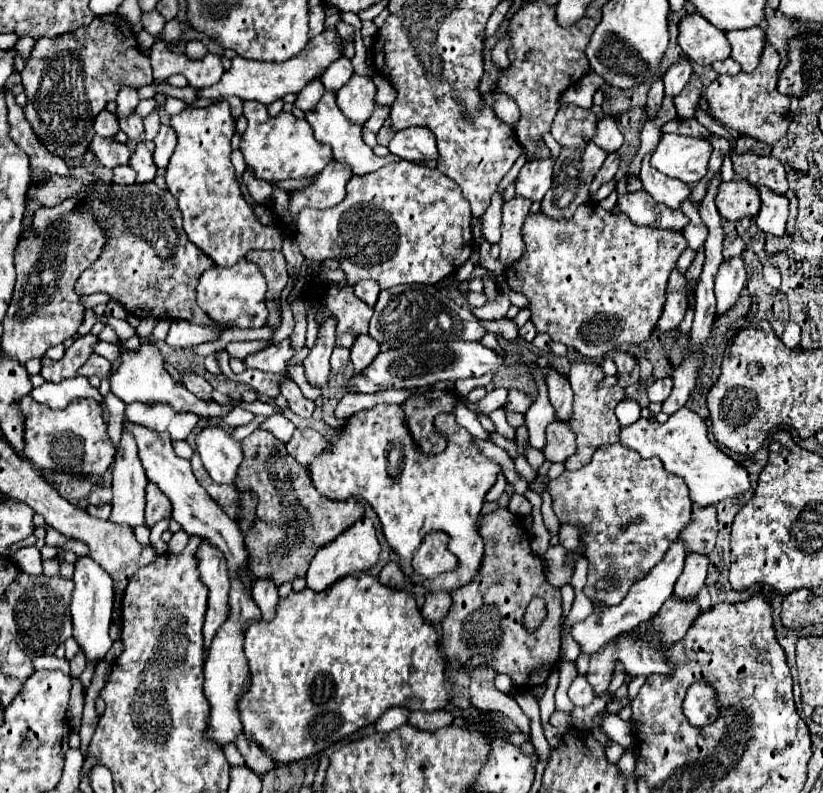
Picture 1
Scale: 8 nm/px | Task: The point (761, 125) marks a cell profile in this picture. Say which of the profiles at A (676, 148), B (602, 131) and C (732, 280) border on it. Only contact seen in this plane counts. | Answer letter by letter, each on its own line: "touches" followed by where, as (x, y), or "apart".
A: apart
B: apart
C: apart

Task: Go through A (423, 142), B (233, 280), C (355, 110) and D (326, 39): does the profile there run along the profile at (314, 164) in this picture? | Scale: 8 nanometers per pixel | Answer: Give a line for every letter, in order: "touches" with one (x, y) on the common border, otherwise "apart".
A: apart
B: apart
C: apart
D: touches (256, 101)

